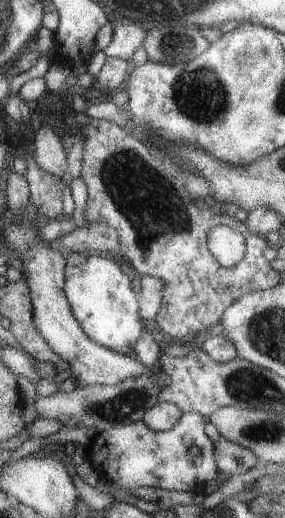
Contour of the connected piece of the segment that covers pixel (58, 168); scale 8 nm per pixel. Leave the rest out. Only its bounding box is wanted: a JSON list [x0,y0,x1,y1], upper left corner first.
[34,126,69,178]

